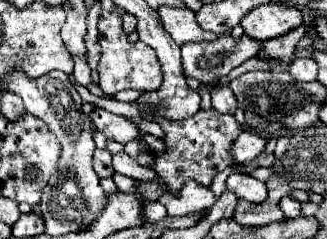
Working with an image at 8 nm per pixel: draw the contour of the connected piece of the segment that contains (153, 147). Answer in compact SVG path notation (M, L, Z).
M144 134L144 136L142 136L142 142L144 142L144 146L146 146L150 152L154 152L154 154L162 154L162 152L164 152L164 142L162 142L160 138L154 138L154 136L150 136L150 134Z

